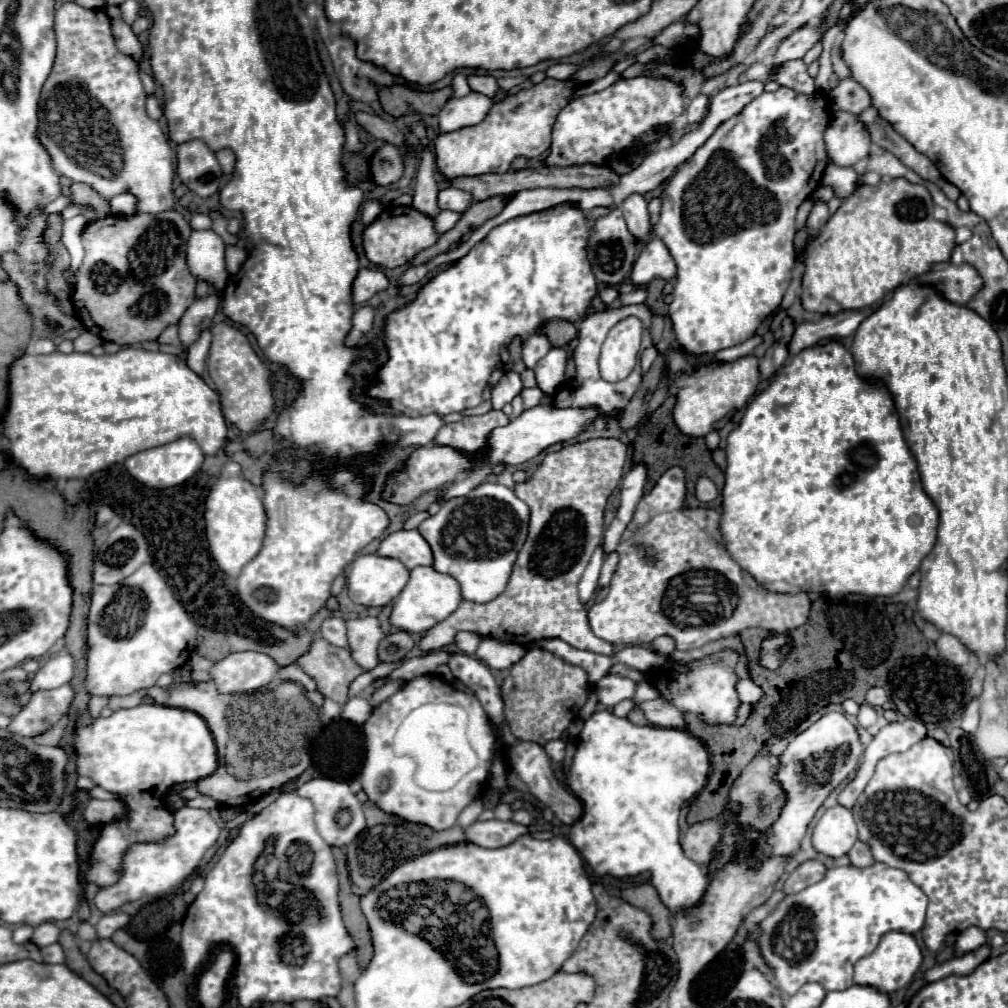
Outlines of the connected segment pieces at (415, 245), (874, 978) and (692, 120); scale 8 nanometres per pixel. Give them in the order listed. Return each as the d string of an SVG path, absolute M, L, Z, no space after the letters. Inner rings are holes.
M390 206L364 230L362 238L364 252L372 264L382 268L398 268L410 262L422 248L430 248L438 234L434 232L434 222L430 216L414 210L412 206Z
M886 932L878 948L854 964L854 982L874 986L880 988L882 992L892 994L898 988L906 988L912 982L914 974L920 970L920 966L922 966L922 952L916 938L906 932Z
M698 94L692 102L690 102L690 106L688 106L688 110L686 110L686 116L688 116L688 124L696 124L696 122L700 122L704 116L706 116L706 112L708 112L708 96L704 96L704 94Z

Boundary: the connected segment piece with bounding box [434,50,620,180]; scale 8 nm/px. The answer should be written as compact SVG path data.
M602 50L602 54L592 56L586 64L580 64L578 70L568 80L544 78L532 88L520 90L518 94L506 96L502 102L496 102L486 114L484 122L466 126L448 134L438 134L434 142L436 162L440 172L452 180L456 176L480 176L490 172L508 172L514 158L534 158L550 148L550 134L556 122L556 116L564 106L574 100L574 92L582 84L590 84L598 78L604 78L620 60L620 52Z

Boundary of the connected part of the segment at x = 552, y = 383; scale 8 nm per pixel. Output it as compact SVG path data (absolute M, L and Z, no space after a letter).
M552 348L540 364L536 364L536 382L538 388L546 394L556 394L558 388L564 384L564 368L566 368L566 350L564 348Z

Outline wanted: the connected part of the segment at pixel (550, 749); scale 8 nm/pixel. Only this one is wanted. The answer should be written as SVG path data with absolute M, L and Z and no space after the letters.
M552 740L544 746L546 754L554 760L554 762L560 762L564 758L564 742L562 740Z

